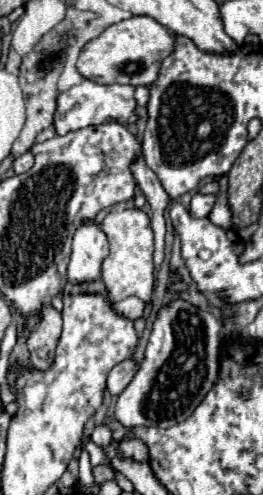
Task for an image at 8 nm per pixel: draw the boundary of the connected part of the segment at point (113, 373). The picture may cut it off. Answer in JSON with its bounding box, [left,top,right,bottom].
[106,358,138,396]

